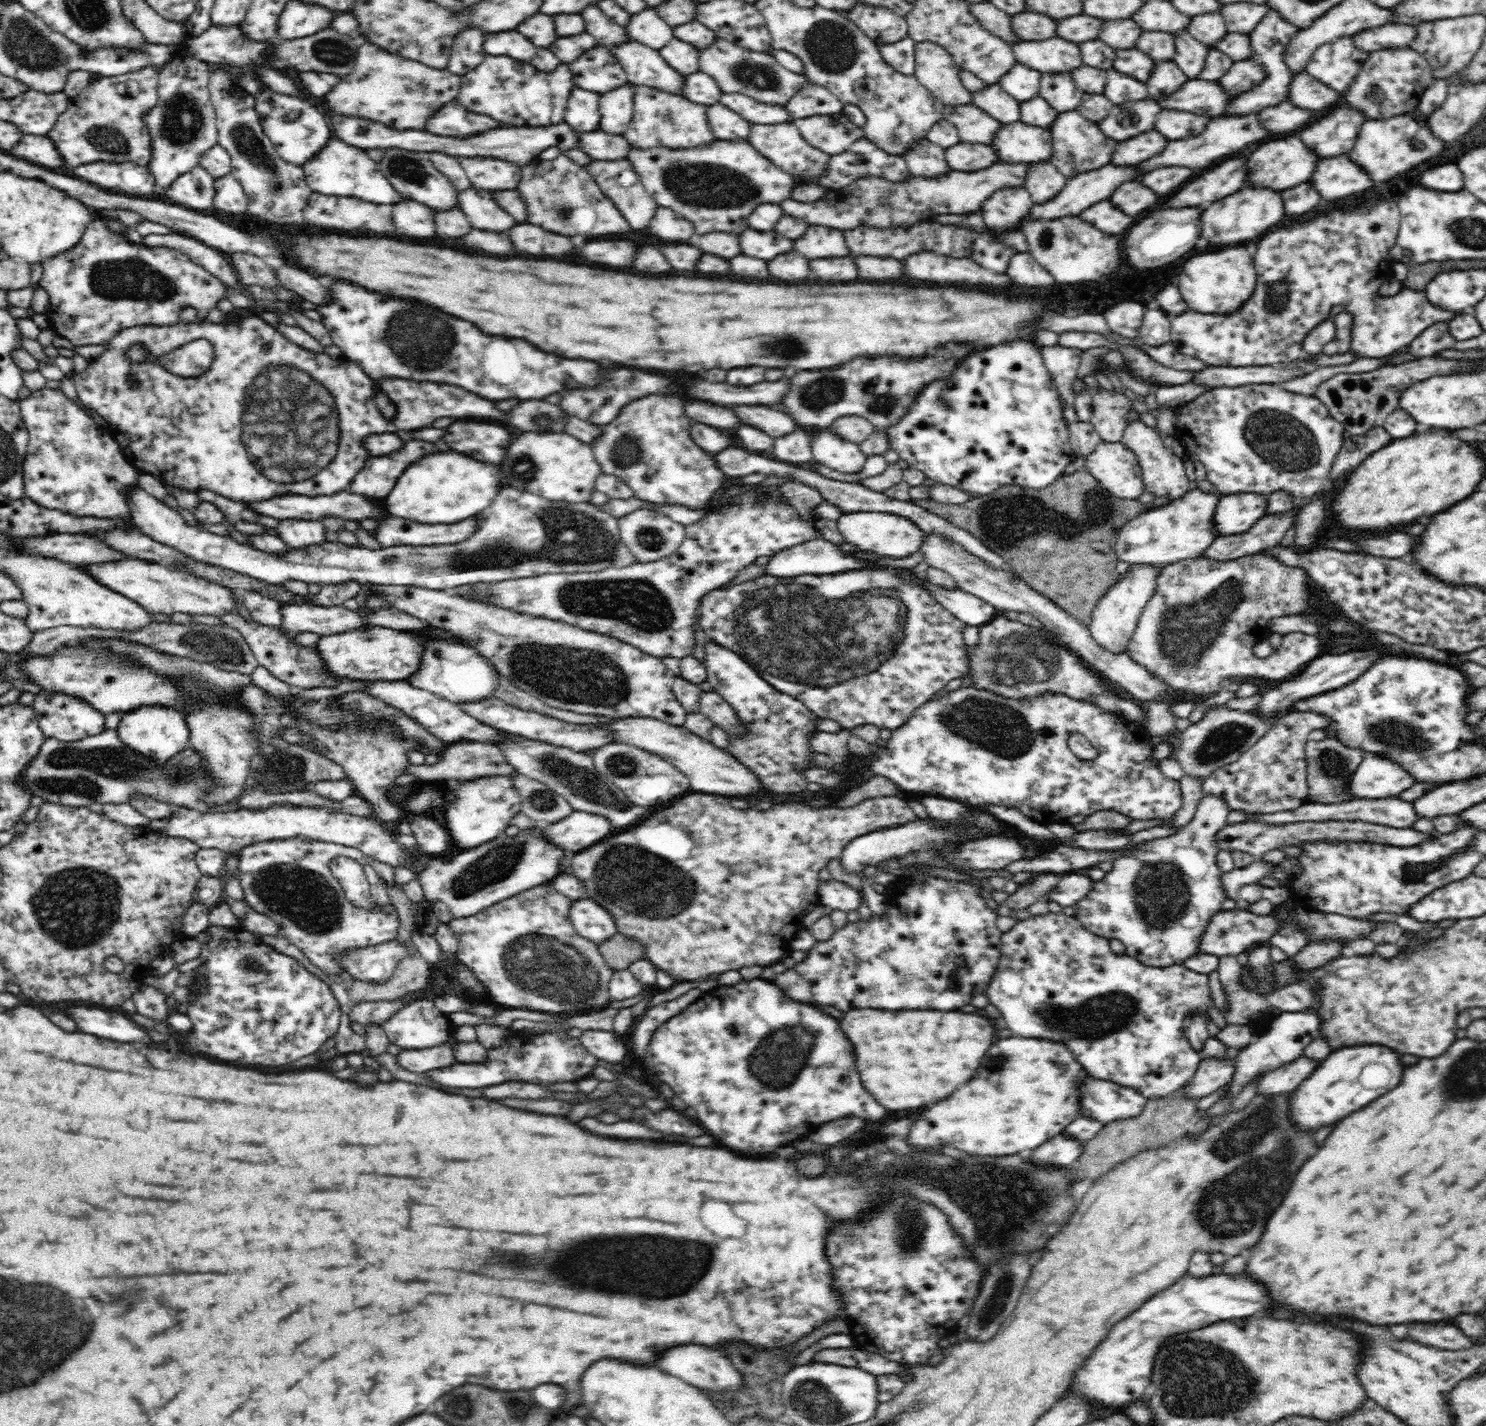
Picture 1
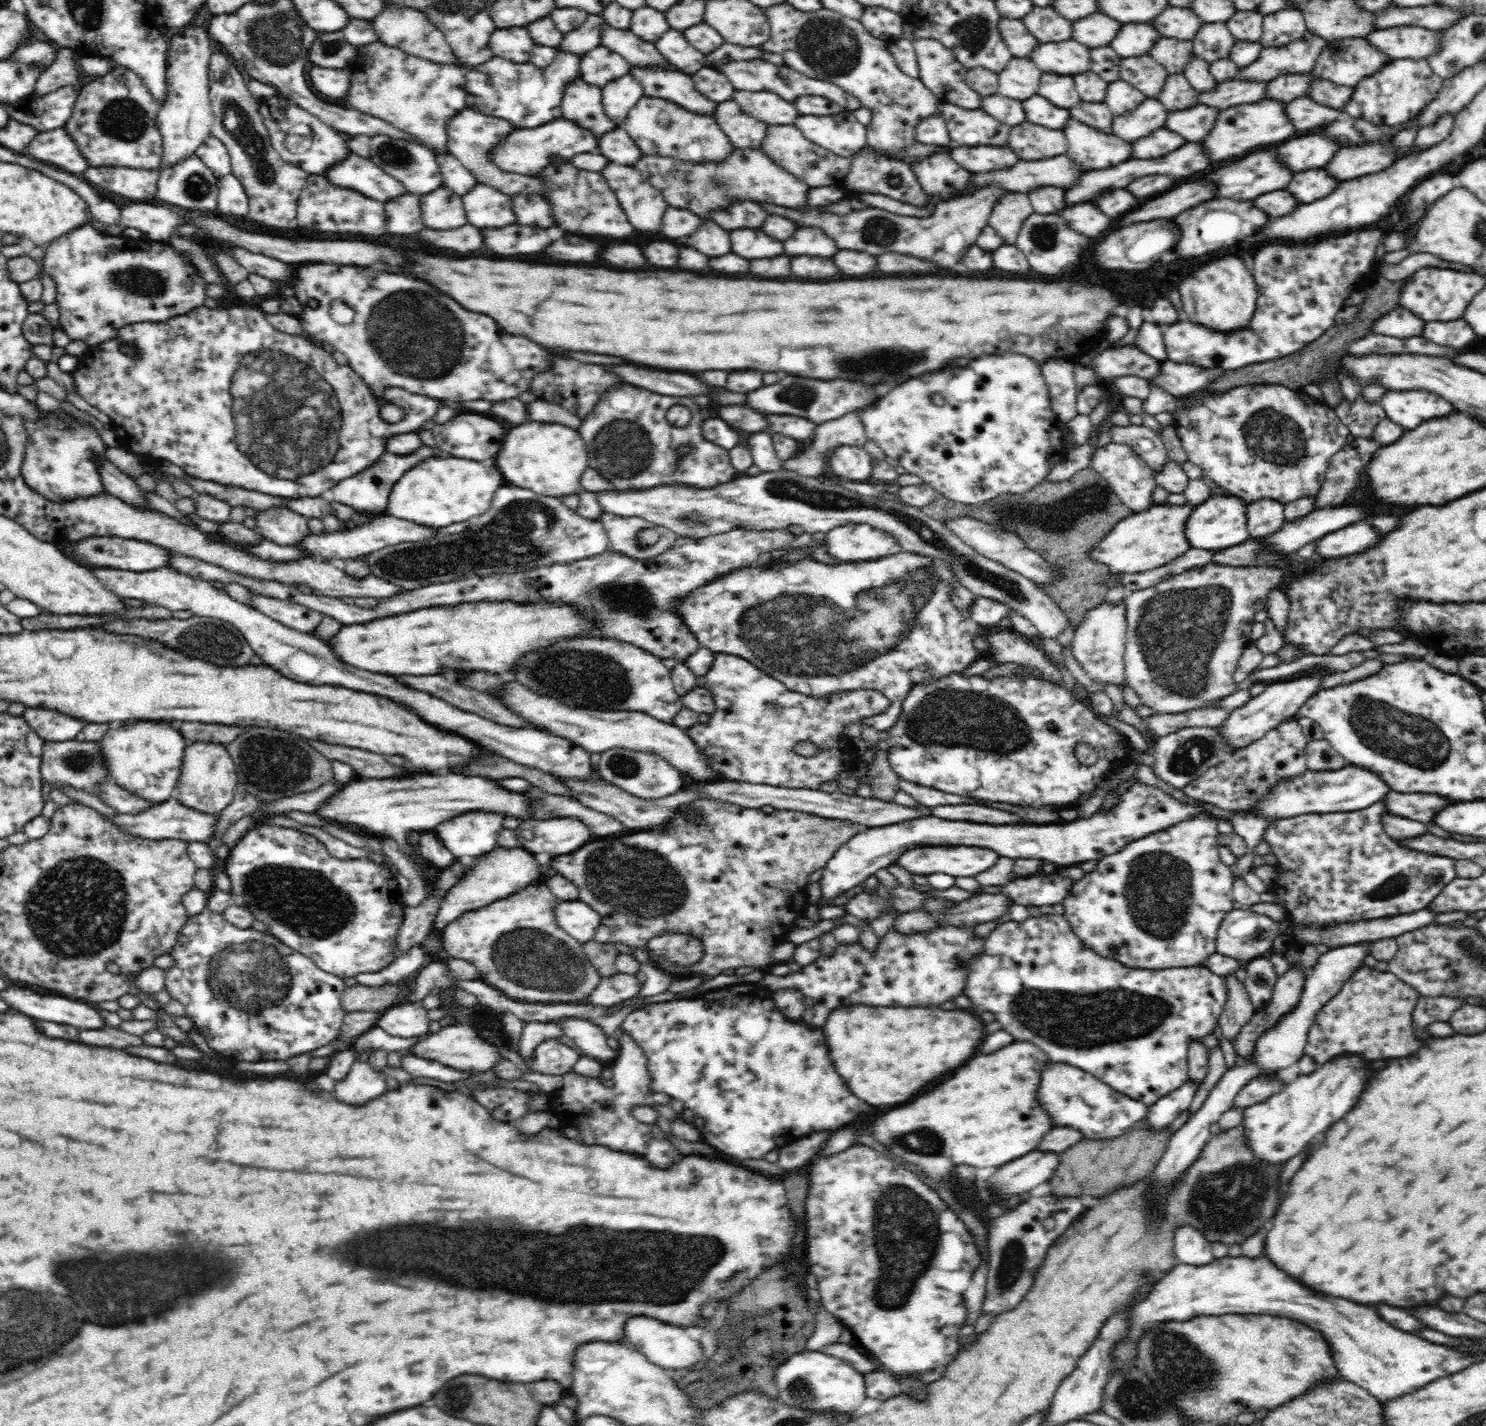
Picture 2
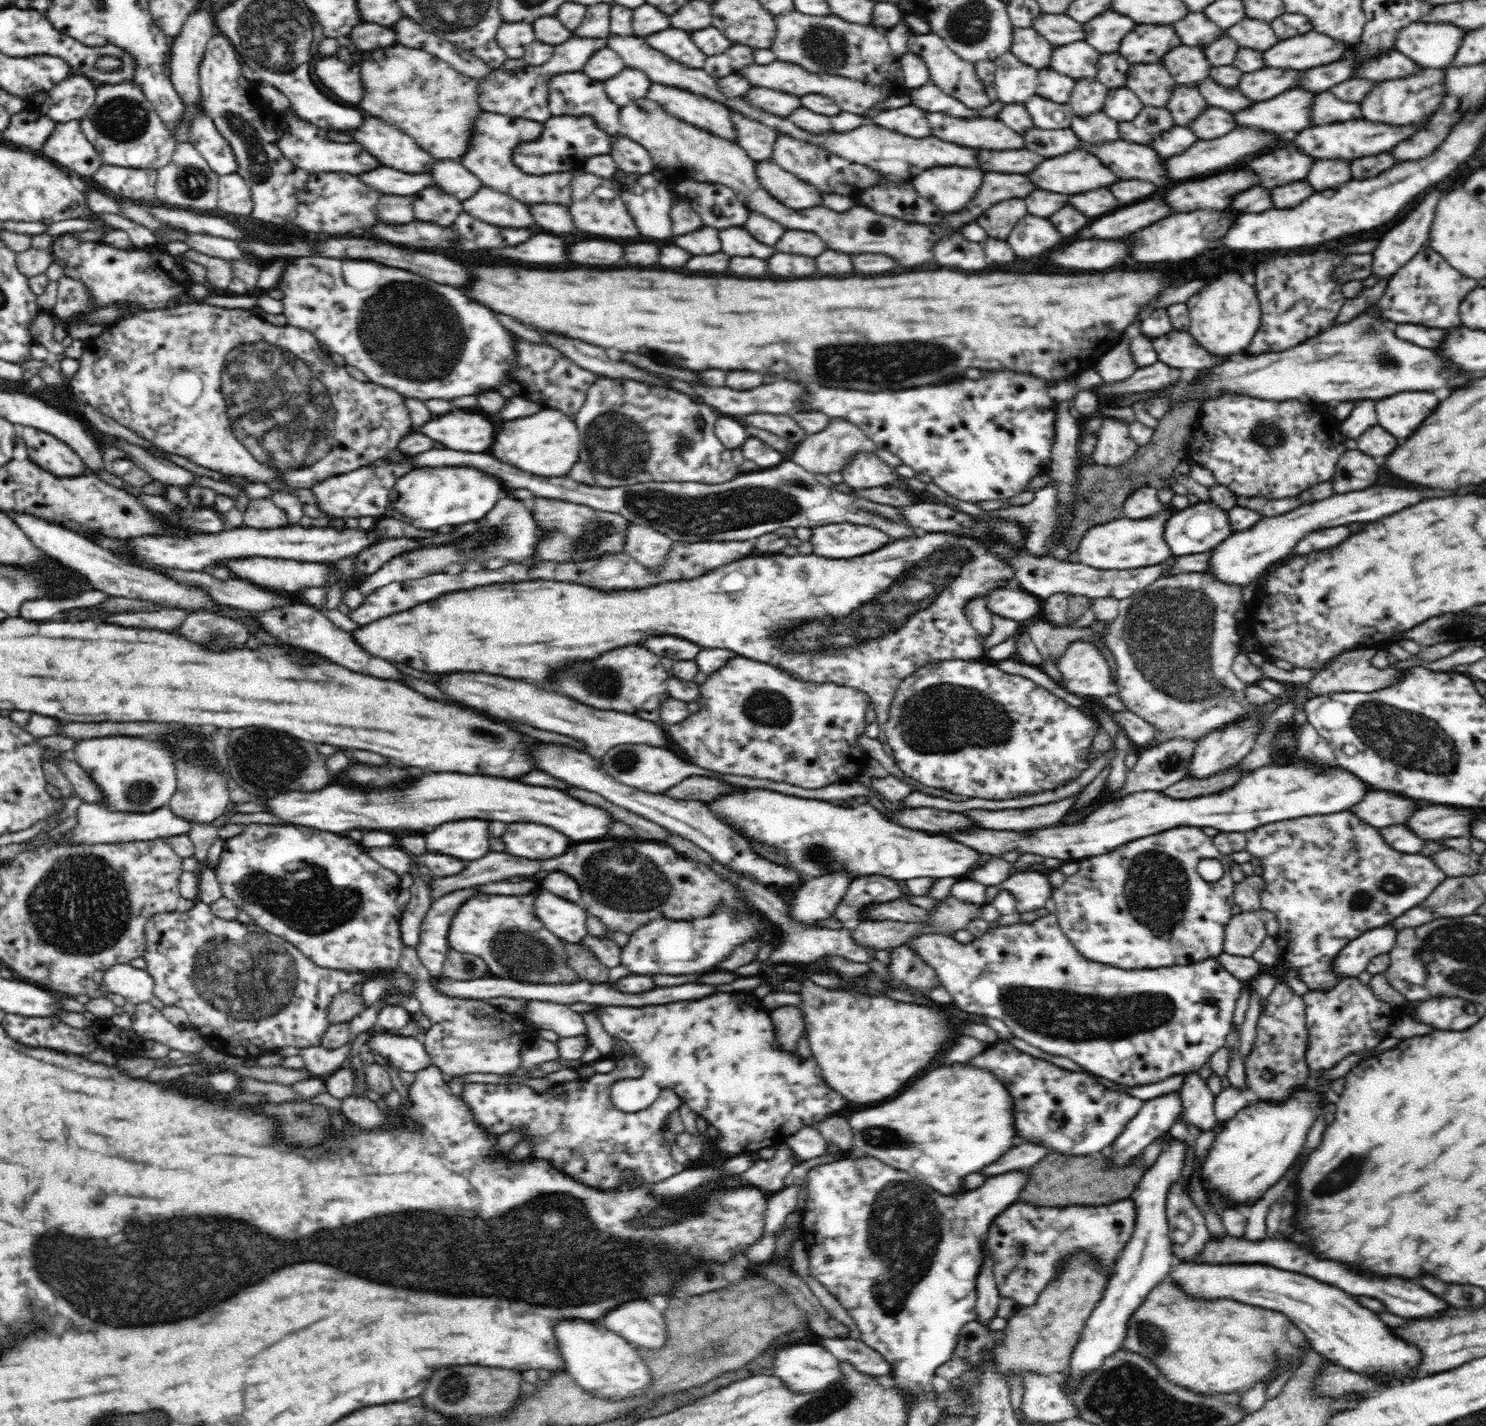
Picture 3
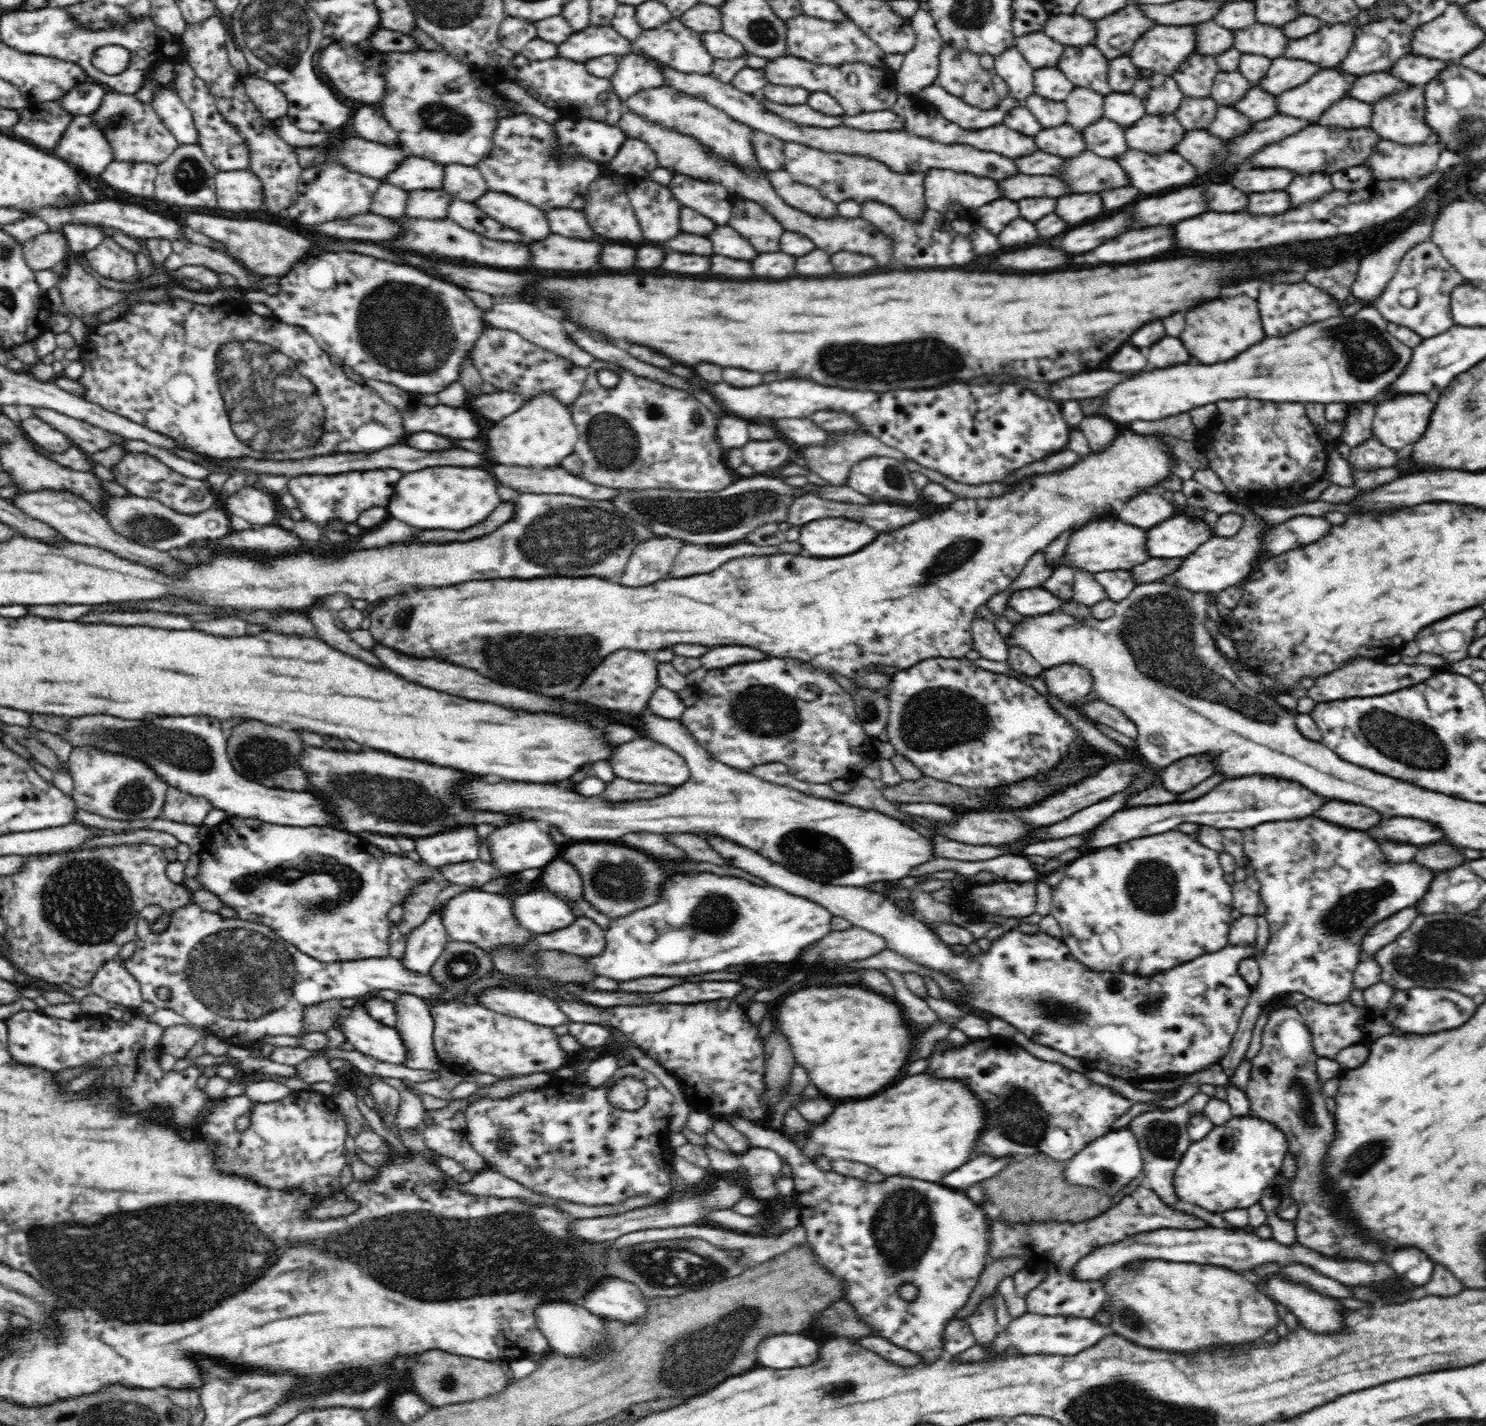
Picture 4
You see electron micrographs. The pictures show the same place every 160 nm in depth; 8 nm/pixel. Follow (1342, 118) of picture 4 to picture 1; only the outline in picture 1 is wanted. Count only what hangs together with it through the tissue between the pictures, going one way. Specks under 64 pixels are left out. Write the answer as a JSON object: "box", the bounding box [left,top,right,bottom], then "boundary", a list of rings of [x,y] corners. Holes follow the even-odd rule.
{"box":[1256,100,1314,134],"boundary":[[[1288,100],[1256,113],[1260,125],[1270,134],[1296,130],[1296,128],[1301,128],[1300,126],[1306,126],[1306,122],[1312,118],[1312,114],[1314,112],[1296,108]]]}

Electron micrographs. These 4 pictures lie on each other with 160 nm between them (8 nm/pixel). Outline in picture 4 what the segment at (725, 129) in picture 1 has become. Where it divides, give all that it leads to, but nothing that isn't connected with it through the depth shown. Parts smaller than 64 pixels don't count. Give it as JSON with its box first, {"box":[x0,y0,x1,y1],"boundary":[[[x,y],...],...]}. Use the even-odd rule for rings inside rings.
{"box":[751,129,785,170],"boundary":[[[753,129],[751,136],[752,149],[756,155],[758,166],[764,170],[780,170],[784,164],[785,141],[778,140],[770,134]]]}

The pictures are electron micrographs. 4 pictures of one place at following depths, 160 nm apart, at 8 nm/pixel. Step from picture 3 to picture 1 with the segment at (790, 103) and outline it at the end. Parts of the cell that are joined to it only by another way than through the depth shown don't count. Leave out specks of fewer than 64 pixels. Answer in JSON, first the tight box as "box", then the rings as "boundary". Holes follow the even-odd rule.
{"box":[719,93,791,124],"boundary":[[[723,93],[719,103],[739,114],[751,124],[776,124],[791,121],[784,106],[772,103],[761,103],[744,94]]]}

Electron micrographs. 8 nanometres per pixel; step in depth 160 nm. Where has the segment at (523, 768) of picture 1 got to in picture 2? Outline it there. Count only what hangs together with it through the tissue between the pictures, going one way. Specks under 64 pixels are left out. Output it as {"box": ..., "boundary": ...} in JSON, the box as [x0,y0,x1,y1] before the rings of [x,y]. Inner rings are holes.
{"box":[554,769,705,831],"boundary":[[[594,769],[594,776],[590,778],[570,778],[569,776],[554,776],[562,785],[568,787],[570,798],[578,801],[582,806],[604,813],[622,823],[628,831],[642,830],[651,831],[653,827],[664,826],[666,822],[670,822],[674,812],[679,807],[692,802],[693,800],[705,798],[705,794],[701,794],[699,790],[682,790],[676,794],[665,796],[664,798],[655,798],[652,800],[644,800],[638,798],[619,786],[604,781],[598,771]]]}

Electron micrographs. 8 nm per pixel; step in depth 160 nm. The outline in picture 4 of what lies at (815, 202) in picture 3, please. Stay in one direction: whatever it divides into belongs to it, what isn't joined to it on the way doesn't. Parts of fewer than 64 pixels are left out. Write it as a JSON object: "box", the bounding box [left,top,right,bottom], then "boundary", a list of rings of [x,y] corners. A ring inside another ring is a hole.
{"box":[765,169,839,218],"boundary":[[[786,169],[768,170],[765,173],[786,204],[818,218],[832,218],[839,215],[834,202],[822,198],[813,186],[806,186],[796,181]]]}

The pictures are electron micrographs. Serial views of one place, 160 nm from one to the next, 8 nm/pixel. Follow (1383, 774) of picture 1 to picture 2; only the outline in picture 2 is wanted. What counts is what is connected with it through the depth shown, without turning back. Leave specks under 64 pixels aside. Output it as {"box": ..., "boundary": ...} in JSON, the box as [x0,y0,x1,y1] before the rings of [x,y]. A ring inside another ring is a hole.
{"box":[1252,765,1391,818],"boundary":[[[1348,765],[1335,771],[1312,772],[1307,770],[1300,776],[1280,781],[1267,794],[1267,799],[1252,809],[1253,814],[1270,818],[1290,818],[1303,814],[1328,814],[1335,812],[1354,812],[1368,808],[1382,800],[1391,790],[1390,785],[1376,772]]]}

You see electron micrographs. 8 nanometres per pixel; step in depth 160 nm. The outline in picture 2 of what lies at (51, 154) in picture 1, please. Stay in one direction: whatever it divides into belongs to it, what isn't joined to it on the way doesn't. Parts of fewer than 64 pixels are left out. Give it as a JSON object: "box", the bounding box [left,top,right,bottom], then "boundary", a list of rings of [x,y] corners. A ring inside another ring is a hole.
{"box":[26,127,89,175],"boundary":[[[64,127],[38,133],[38,138],[28,144],[26,152],[43,163],[56,164],[58,168],[78,175],[89,167]]]}

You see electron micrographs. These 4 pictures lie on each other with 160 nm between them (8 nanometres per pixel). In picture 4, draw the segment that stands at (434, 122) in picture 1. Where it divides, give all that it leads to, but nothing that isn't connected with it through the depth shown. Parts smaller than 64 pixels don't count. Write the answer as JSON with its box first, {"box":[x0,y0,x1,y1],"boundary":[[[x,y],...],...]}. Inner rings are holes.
{"box":[476,113,601,212],"boundary":[[[530,113],[501,114],[492,142],[494,146],[490,156],[476,164],[488,184],[488,190],[506,192],[542,208],[544,212],[552,208],[582,208],[590,182],[601,176],[597,161],[582,157],[571,161],[551,160],[550,152],[554,146],[552,124]]]}

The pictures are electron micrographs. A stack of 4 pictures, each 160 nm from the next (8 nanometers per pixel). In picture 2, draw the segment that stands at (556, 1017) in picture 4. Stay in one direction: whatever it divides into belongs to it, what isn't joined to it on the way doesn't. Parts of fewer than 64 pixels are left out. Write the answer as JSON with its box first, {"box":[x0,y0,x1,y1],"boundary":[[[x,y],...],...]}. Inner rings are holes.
{"box":[557,1017,618,1064],"boundary":[[[573,1017],[562,1018],[557,1023],[564,1029],[566,1038],[573,1039],[584,1054],[605,1064],[610,1064],[618,1056],[617,1050],[608,1046],[608,1034],[597,1024]]]}

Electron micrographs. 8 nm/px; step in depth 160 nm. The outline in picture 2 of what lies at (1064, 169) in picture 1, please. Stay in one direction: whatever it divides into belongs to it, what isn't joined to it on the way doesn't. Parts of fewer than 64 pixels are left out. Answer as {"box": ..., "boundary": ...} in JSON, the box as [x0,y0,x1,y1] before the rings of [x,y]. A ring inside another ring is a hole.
{"box":[1062,120,1132,170],"boundary":[[[1068,120],[1062,130],[1070,146],[1066,154],[1072,162],[1078,164],[1080,170],[1110,168],[1132,158],[1130,144],[1122,138],[1116,138],[1112,132],[1098,132],[1096,128],[1076,120]]]}

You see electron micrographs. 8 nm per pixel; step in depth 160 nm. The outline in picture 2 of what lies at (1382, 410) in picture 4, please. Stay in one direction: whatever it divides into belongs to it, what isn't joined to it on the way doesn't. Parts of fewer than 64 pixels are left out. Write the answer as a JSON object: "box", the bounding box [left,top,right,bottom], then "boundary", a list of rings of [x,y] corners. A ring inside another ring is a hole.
{"box":[1380,390,1459,431],"boundary":[[[1390,390],[1380,401],[1390,421],[1407,431],[1459,411],[1451,402],[1429,390]]]}

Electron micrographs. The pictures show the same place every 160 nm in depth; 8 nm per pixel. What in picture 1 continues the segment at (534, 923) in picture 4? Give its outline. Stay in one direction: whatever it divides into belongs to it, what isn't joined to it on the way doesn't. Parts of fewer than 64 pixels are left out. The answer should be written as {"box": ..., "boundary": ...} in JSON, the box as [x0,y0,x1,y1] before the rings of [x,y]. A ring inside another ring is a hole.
{"box":[570,898,618,946],"boundary":[[[591,898],[576,901],[570,910],[570,921],[576,933],[600,946],[618,934],[612,914]]]}

